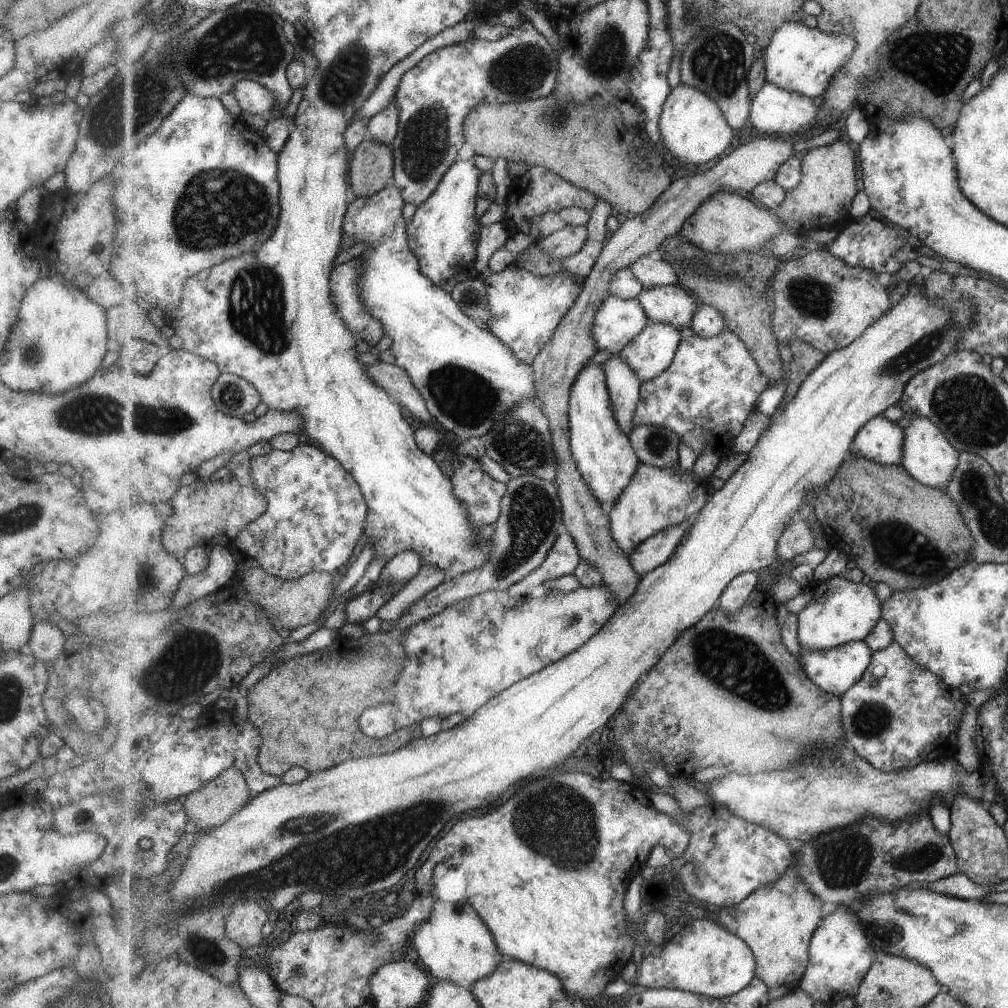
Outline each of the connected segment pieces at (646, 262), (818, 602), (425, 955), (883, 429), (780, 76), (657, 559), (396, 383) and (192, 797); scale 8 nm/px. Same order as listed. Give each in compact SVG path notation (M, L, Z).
M660 255L644 256L630 268L647 289L657 285L666 287L681 284L677 266L665 259L661 260Z
M833 577L824 583L814 582L816 595L798 614L798 637L805 649L828 651L851 641L864 641L883 618L883 602L870 583L849 582Z
M439 899L432 915L411 935L418 958L439 981L449 981L463 988L492 975L499 964L496 937L476 908L470 904L448 903Z
M879 415L857 433L851 452L882 465L902 465L905 441L905 429L897 422Z
M802 22L782 24L761 57L766 68L767 83L797 94L819 98L826 94L836 72L848 63L856 46L856 40L851 37L826 33Z
M691 519L685 521L683 524L653 535L643 544L640 544L628 556L633 568L639 574L646 574L664 565L675 554L677 547L682 543L684 536L688 533L691 523L694 523Z
M376 362L366 366L367 374L384 388L394 401L407 408L425 424L437 425L420 390L413 384L406 370L395 364Z
M228 768L217 778L210 780L203 788L188 794L184 799L184 807L188 812L188 820L194 822L203 832L210 831L225 824L233 815L236 815L251 796L248 780L238 768Z

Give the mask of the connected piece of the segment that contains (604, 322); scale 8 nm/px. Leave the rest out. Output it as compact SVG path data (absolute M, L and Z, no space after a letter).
M613 294L609 295L601 305L600 311L597 312L596 326L593 329L594 337L600 350L609 351L613 356L632 343L649 326L651 323L648 312L644 309L641 301L637 299L621 299Z

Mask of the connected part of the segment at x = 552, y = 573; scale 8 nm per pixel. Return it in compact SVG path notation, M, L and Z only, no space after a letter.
M566 529L559 535L556 543L545 562L538 568L535 574L531 573L529 580L523 584L527 588L527 584L541 584L549 579L562 577L565 575L573 575L579 563L583 560L580 555L577 543Z

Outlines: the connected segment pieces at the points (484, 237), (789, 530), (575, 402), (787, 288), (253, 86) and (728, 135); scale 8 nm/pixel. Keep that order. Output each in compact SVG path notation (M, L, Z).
M505 221L493 223L491 226L482 227L479 232L479 248L478 259L475 262L476 275L486 280L491 276L491 268L489 268L489 260L491 256L501 248L509 240L511 234Z
M795 521L784 530L778 542L778 558L782 562L789 562L795 556L809 552L815 544L815 534L806 521Z
M593 359L578 374L570 394L570 440L573 456L589 488L601 502L609 500L614 506L632 481L640 456L633 448L629 434L623 432L617 422L607 380L604 365Z
M829 248L807 253L795 260L784 260L784 267L779 269L775 277L773 330L783 344L799 339L826 355L853 344L865 330L885 316L893 307L888 288L879 282L878 273L865 267L854 267L844 260L833 256Z
M243 79L235 84L232 92L237 100L242 114L252 115L265 114L276 107L276 95L265 85L251 79Z
M683 82L672 88L660 116L663 146L682 163L695 166L707 164L723 154L733 142L733 130L724 110L712 96Z

